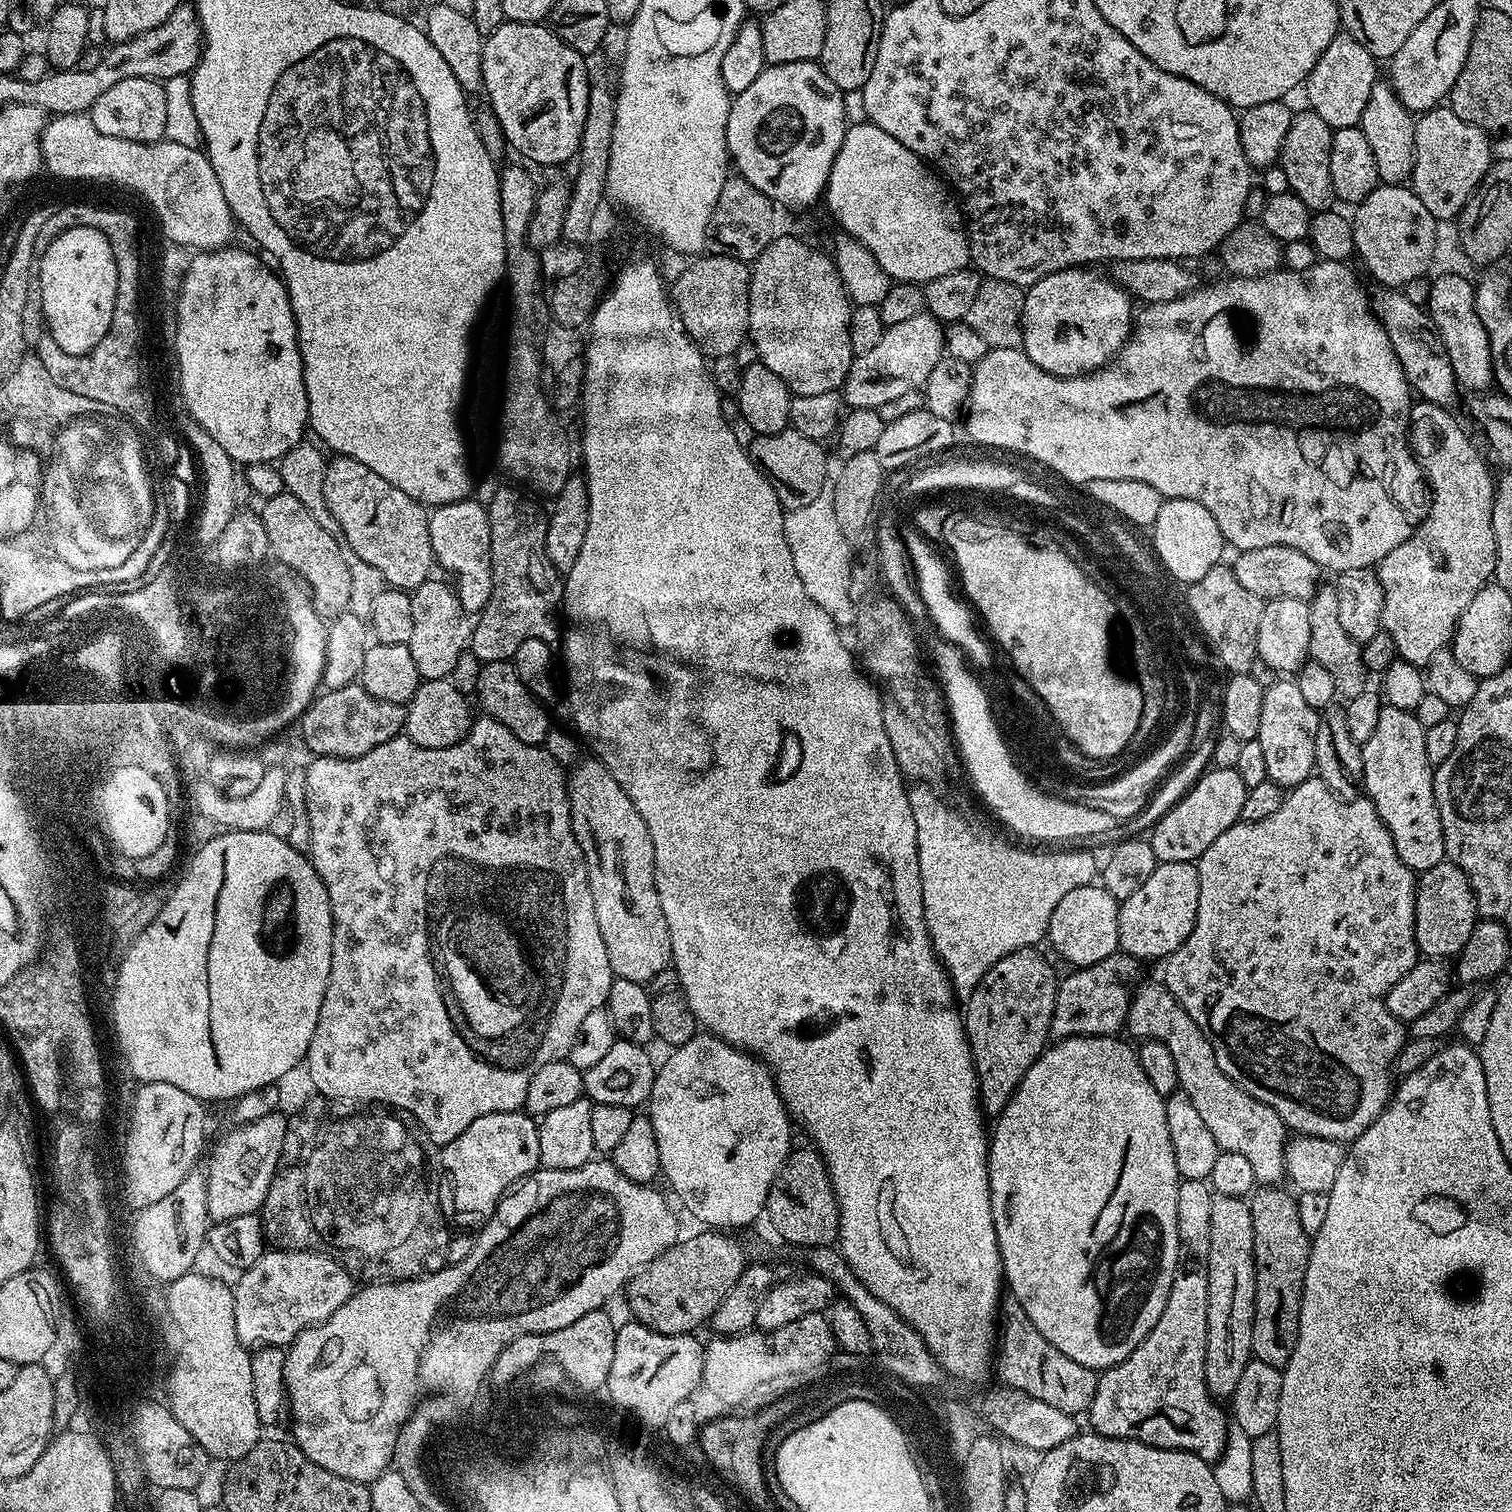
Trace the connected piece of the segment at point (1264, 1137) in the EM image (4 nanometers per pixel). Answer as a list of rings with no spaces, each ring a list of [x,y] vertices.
[[[1163,983],[1144,984],[1133,991],[1128,1006],[1127,1031],[1144,1040],[1160,1040],[1174,1054],[1174,1066],[1178,1066],[1179,1091],[1185,1092],[1198,1109],[1202,1122],[1206,1122],[1214,1142],[1218,1142],[1221,1152],[1237,1152],[1250,1162],[1254,1169],[1257,1185],[1276,1186],[1286,1176],[1284,1150],[1290,1139],[1290,1130],[1273,1108],[1258,1102],[1258,1098],[1242,1090],[1218,1066],[1214,1050],[1206,1034],[1186,1014],[1186,1010],[1170,994]]]

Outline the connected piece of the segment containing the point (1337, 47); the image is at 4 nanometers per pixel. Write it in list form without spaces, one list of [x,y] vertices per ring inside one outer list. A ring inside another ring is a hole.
[[[1343,30],[1337,32],[1330,46],[1322,50],[1322,58],[1318,58],[1314,70],[1310,70],[1308,79],[1302,85],[1302,92],[1308,95],[1307,107],[1316,112],[1318,118],[1322,118],[1322,122],[1326,122],[1333,130],[1357,127],[1362,118],[1362,110],[1366,110],[1366,102],[1370,102],[1370,90],[1374,90],[1378,82],[1376,67],[1378,67],[1376,57],[1370,54],[1370,50],[1366,50],[1366,46],[1362,46],[1362,42],[1358,42],[1358,38]]]

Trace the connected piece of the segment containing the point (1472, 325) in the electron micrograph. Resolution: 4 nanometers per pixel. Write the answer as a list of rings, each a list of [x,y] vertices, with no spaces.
[[[1448,272],[1436,281],[1433,279],[1428,285],[1426,311],[1432,317],[1434,326],[1450,354],[1450,366],[1456,375],[1457,385],[1461,389],[1469,388],[1469,393],[1472,394],[1487,393],[1494,384],[1492,355],[1486,326],[1482,326],[1482,318],[1478,318],[1473,281],[1468,281],[1456,272]]]

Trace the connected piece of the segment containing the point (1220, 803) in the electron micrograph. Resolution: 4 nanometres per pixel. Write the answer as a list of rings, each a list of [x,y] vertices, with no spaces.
[[[1217,768],[1208,770],[1188,789],[1184,797],[1150,829],[1150,843],[1157,861],[1195,862],[1218,838],[1218,834],[1226,834],[1230,826],[1240,820],[1242,802],[1246,802],[1248,788],[1238,778],[1235,768]]]

